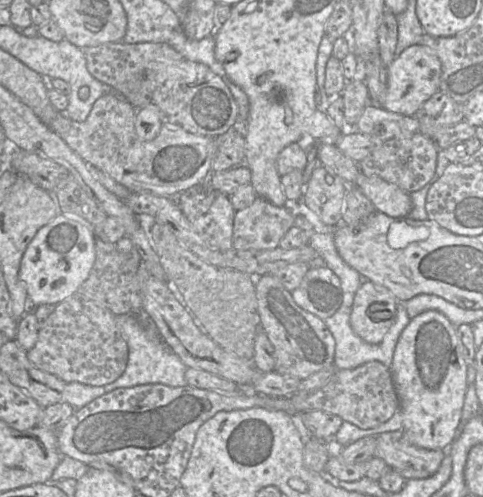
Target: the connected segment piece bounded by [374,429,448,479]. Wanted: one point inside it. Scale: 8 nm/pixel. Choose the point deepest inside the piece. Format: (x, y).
(412, 462)

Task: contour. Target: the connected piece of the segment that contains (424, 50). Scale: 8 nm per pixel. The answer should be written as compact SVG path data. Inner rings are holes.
M412 45L406 48L387 68L387 88L382 107L404 116L414 116L439 90L441 73L440 60L428 47Z

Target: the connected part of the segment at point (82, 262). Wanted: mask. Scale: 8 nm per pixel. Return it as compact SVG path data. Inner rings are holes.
M56 216L38 230L20 263L19 278L25 284L28 305L58 304L76 294L95 262L93 229L80 218Z

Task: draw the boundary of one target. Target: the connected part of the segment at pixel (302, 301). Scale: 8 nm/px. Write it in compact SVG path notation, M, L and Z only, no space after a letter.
M311 267L291 295L300 308L321 320L332 316L342 303L339 278L327 267Z

